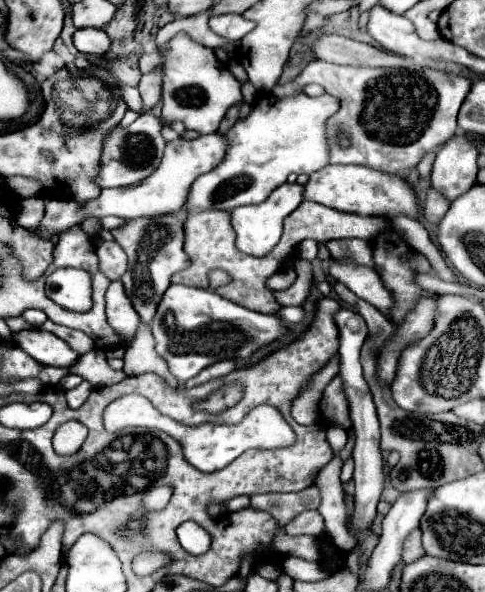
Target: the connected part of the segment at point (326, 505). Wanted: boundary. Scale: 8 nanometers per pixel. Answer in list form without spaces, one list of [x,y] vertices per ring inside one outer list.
[[[330,425],[328,427],[328,441],[334,441],[334,459],[324,465],[316,477],[314,485],[320,489],[322,501],[320,501],[320,515],[326,521],[326,535],[332,539],[332,543],[340,551],[352,551],[356,545],[356,537],[346,529],[346,503],[344,503],[344,493],[342,493],[342,481],[340,481],[340,469],[342,469],[342,459],[340,451],[346,445],[346,431],[342,427]]]

